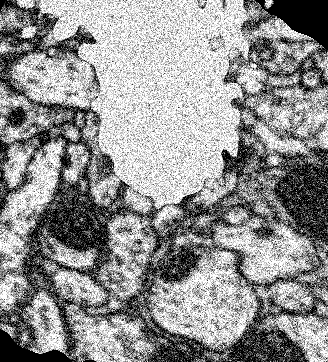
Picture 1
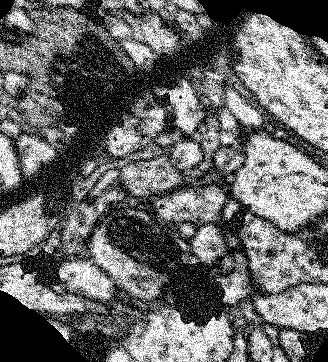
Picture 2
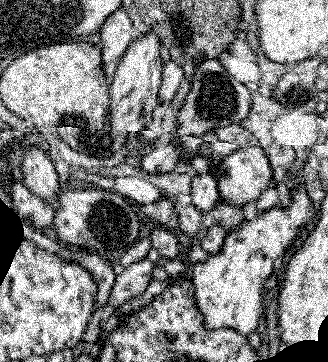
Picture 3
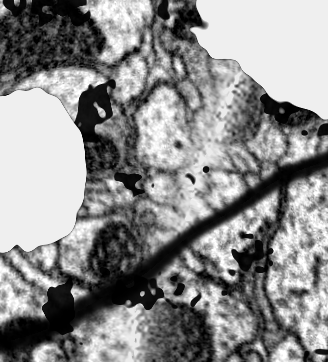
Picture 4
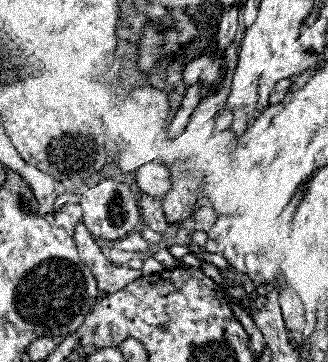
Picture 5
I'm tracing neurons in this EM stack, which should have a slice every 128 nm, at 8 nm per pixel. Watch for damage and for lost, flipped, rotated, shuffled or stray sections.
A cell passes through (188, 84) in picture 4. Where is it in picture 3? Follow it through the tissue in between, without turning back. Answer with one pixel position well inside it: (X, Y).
(172, 78)

